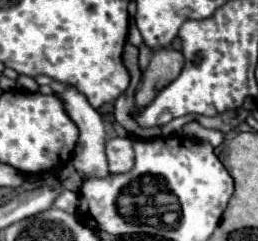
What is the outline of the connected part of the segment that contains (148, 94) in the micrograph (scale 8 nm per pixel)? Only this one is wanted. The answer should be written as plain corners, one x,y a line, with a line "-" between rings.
169,47
155,49
149,67
143,73
143,85
135,95
137,107
145,109
163,87
175,81
183,69
183,61
185,61
183,55
175,49
169,49

